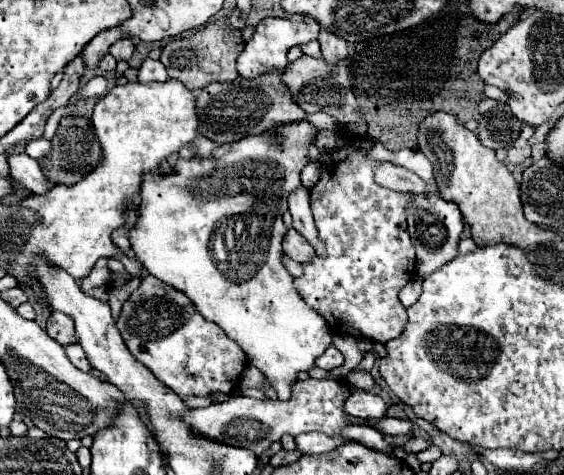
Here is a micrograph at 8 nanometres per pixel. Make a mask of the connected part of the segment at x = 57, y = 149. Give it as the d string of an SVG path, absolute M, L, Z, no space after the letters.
M81 116L61 120L51 144L51 156L39 162L43 162L43 170L55 178L55 184L75 184L79 178L83 178L83 174L89 174L95 168L95 162L99 162L99 142L95 142L93 126Z

